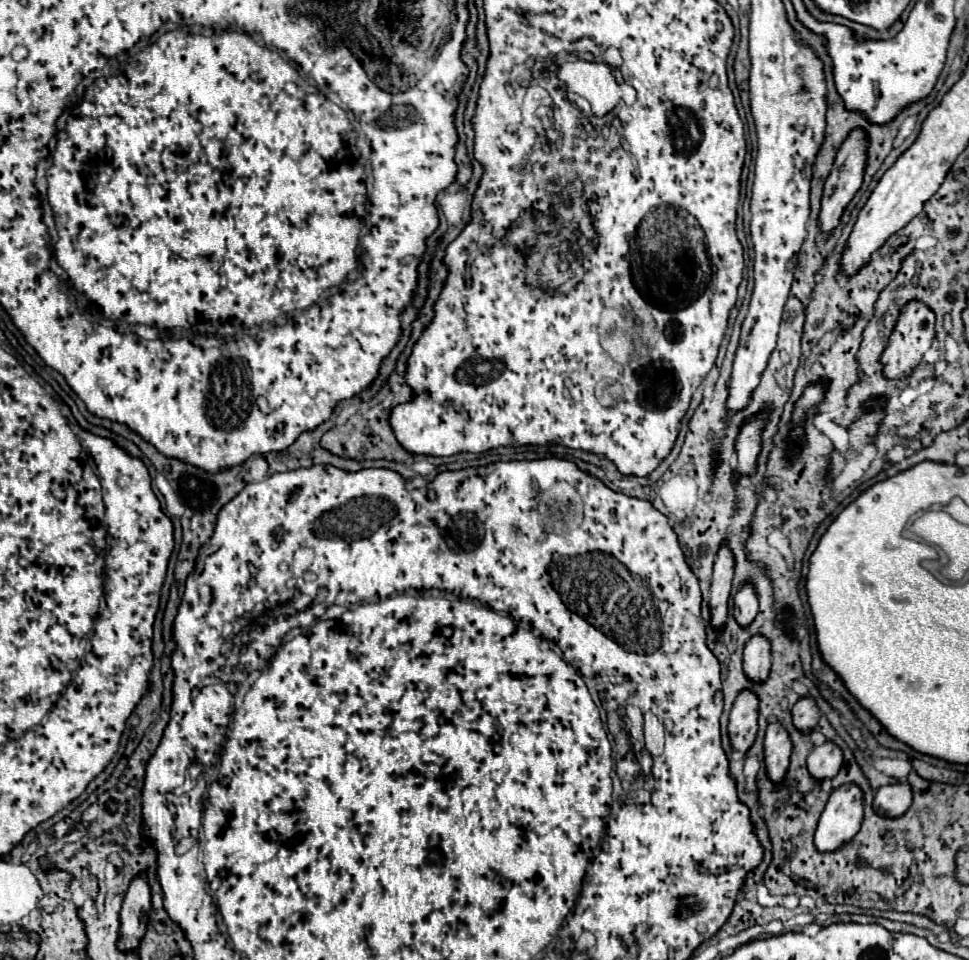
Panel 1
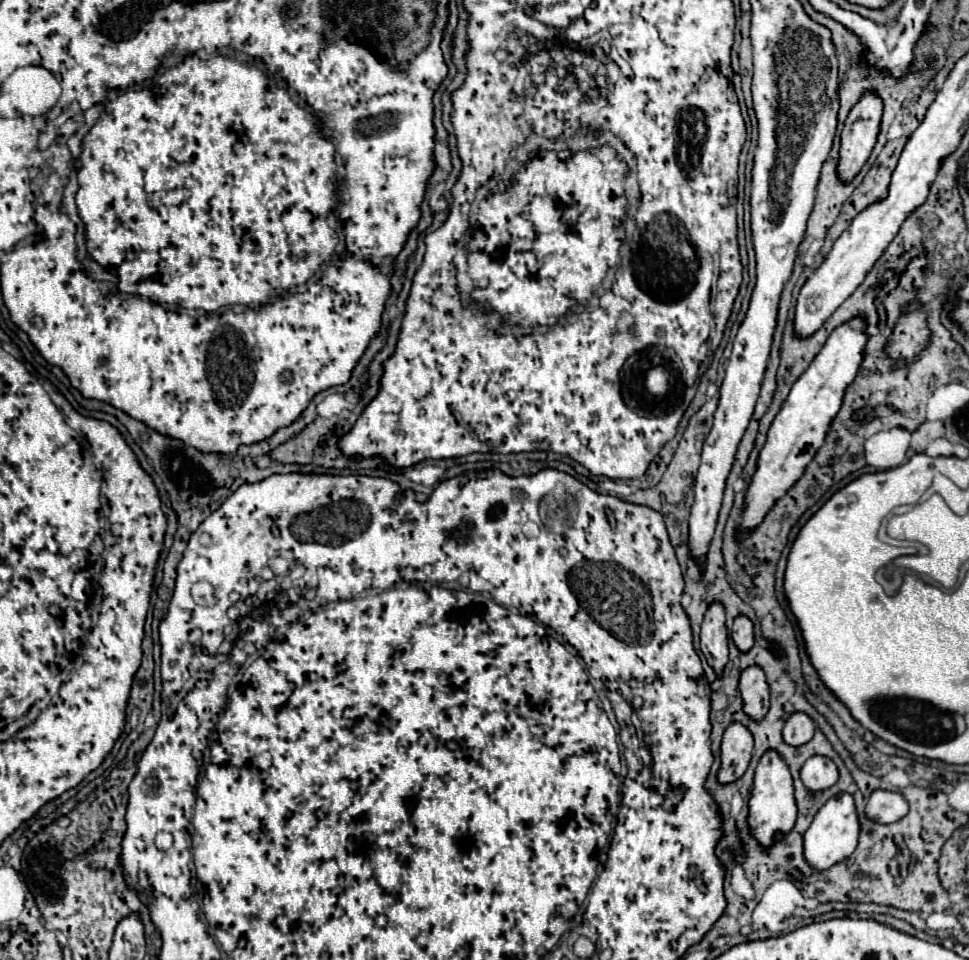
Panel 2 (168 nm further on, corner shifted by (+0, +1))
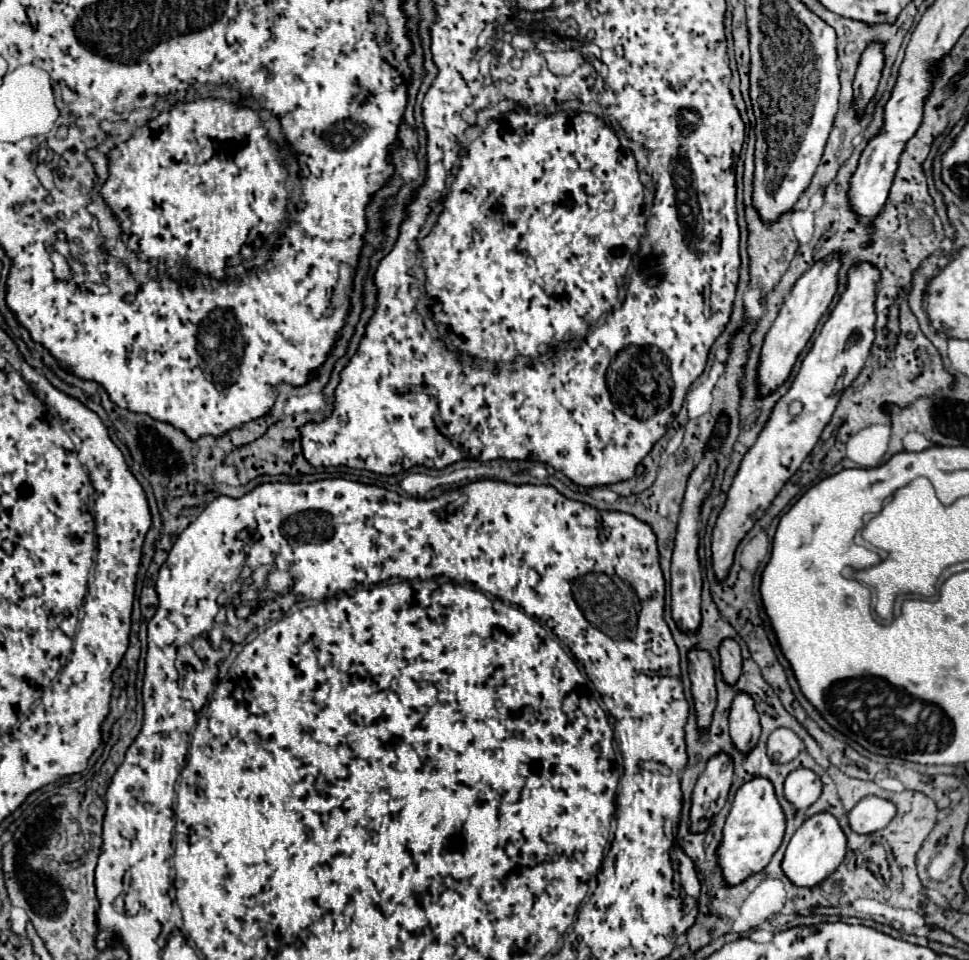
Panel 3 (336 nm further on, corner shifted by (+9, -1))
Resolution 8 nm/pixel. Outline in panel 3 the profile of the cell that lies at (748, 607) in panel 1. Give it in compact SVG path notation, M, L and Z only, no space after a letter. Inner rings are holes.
M725 640L719 648L719 656L721 656L721 674L723 674L723 682L727 684L735 684L741 676L741 650L739 644L735 640Z

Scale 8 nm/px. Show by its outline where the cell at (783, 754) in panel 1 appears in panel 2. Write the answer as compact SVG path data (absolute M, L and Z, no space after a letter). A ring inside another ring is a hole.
M766 750L764 756L760 758L748 806L750 806L750 816L748 816L750 830L760 840L760 844L772 844L774 834L778 834L778 832L784 834L794 828L796 802L794 802L792 776L790 776L788 764L782 760L782 756L776 750Z

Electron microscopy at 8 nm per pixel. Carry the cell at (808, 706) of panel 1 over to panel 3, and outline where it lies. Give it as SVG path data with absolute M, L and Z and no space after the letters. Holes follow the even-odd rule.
M777 728L767 740L767 756L773 764L791 762L801 752L801 740L795 732L787 728Z

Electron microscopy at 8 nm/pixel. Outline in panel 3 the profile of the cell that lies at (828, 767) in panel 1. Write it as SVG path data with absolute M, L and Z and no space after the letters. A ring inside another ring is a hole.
M795 770L787 776L783 792L785 800L789 800L795 808L809 808L821 794L821 780L811 770Z

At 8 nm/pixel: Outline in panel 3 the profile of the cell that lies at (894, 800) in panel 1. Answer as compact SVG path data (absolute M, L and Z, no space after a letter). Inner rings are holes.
M867 796L857 802L849 812L849 826L857 834L871 834L883 830L895 816L893 802L887 802L879 796Z

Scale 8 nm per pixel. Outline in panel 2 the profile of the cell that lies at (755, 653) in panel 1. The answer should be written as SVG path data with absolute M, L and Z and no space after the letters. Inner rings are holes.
M748 666L740 676L740 692L744 700L744 712L754 720L760 720L768 712L768 682L760 666Z

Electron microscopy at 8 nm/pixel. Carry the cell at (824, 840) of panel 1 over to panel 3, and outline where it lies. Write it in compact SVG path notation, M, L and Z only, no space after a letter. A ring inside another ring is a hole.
M815 814L807 818L801 824L801 828L791 836L781 862L781 870L795 886L813 888L835 872L835 868L845 858L845 850L847 850L847 838L839 828L837 820L831 814Z

